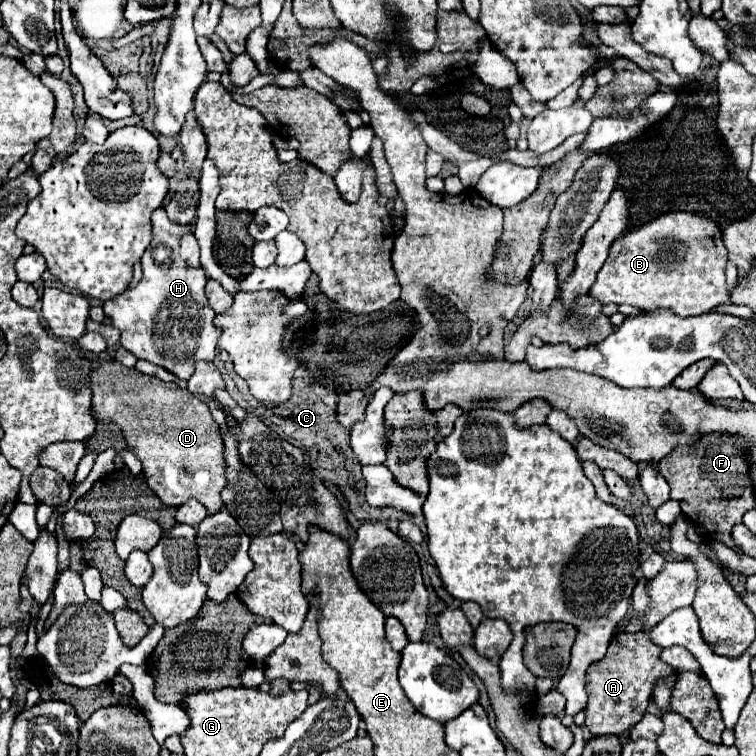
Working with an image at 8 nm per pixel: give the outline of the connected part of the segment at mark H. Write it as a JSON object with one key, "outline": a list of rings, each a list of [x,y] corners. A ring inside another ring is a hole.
{"outline":[[[164,207],[154,211],[152,225],[154,239],[142,255],[144,275],[140,283],[106,301],[102,307],[106,317],[112,319],[112,325],[122,331],[120,345],[124,349],[132,351],[138,359],[146,359],[168,369],[178,381],[188,381],[198,361],[214,361],[222,329],[214,325],[216,313],[210,309],[204,291],[208,281],[204,269],[190,267],[178,251],[180,235],[184,231],[192,231],[194,227],[172,223]],[[162,309],[164,317],[160,317]]]}

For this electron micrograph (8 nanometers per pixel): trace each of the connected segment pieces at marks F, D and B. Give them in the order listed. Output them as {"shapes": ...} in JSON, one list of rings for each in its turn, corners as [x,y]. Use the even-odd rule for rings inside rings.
{"shapes":[[[[708,435],[708,439],[700,439],[696,447],[678,447],[672,455],[668,455],[668,459],[658,463],[660,473],[670,485],[670,499],[680,501],[682,515],[706,533],[706,541],[720,541],[736,553],[742,553],[742,549],[732,539],[732,527],[742,523],[744,513],[754,507],[752,481],[750,473],[746,471],[746,447],[748,445],[742,439],[728,439],[728,435]],[[708,483],[716,487],[716,493],[740,491],[740,497],[708,501]]],[[[102,361],[100,367],[92,371],[92,415],[102,423],[116,423],[122,427],[126,447],[142,461],[150,489],[166,505],[180,507],[188,499],[198,499],[208,509],[208,515],[214,515],[224,507],[220,497],[220,491],[228,487],[224,439],[220,437],[220,427],[212,419],[208,405],[188,389],[182,389],[178,383],[164,383],[136,369],[126,369],[118,361]]],[[[668,213],[664,217],[652,219],[644,227],[636,231],[628,231],[620,235],[612,247],[606,263],[598,271],[596,283],[590,287],[590,295],[600,303],[628,303],[638,307],[640,311],[654,311],[660,307],[672,309],[676,315],[702,315],[712,311],[718,305],[730,303],[728,285],[726,285],[726,247],[722,243],[722,233],[716,223],[706,221],[702,215],[688,215],[688,213]]]]}

